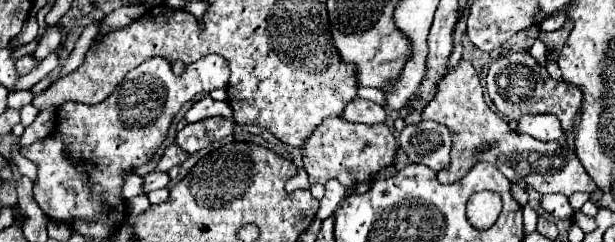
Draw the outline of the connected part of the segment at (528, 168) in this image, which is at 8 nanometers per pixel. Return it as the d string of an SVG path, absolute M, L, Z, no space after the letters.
M460 60L454 72L448 72L442 78L436 96L422 110L422 118L444 124L452 136L450 164L436 174L442 184L452 184L464 178L466 172L470 172L478 162L490 162L510 182L516 184L524 180L528 186L542 194L560 192L564 196L570 196L572 192L592 192L594 182L592 178L588 178L588 174L582 174L584 168L580 166L574 150L562 148L560 142L540 142L532 136L516 134L514 130L510 130L504 118L488 108L488 104L484 102L480 78L468 60Z

